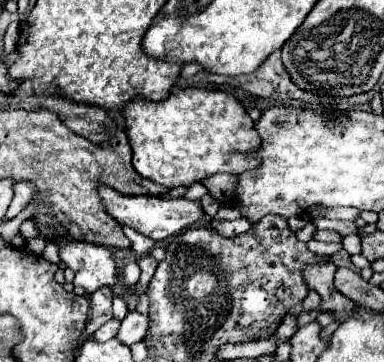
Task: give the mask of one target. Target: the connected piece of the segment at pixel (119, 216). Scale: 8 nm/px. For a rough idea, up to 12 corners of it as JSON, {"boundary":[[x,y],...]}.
{"boundary":[[100,187],[122,225],[162,241],[204,217],[200,201]]}

